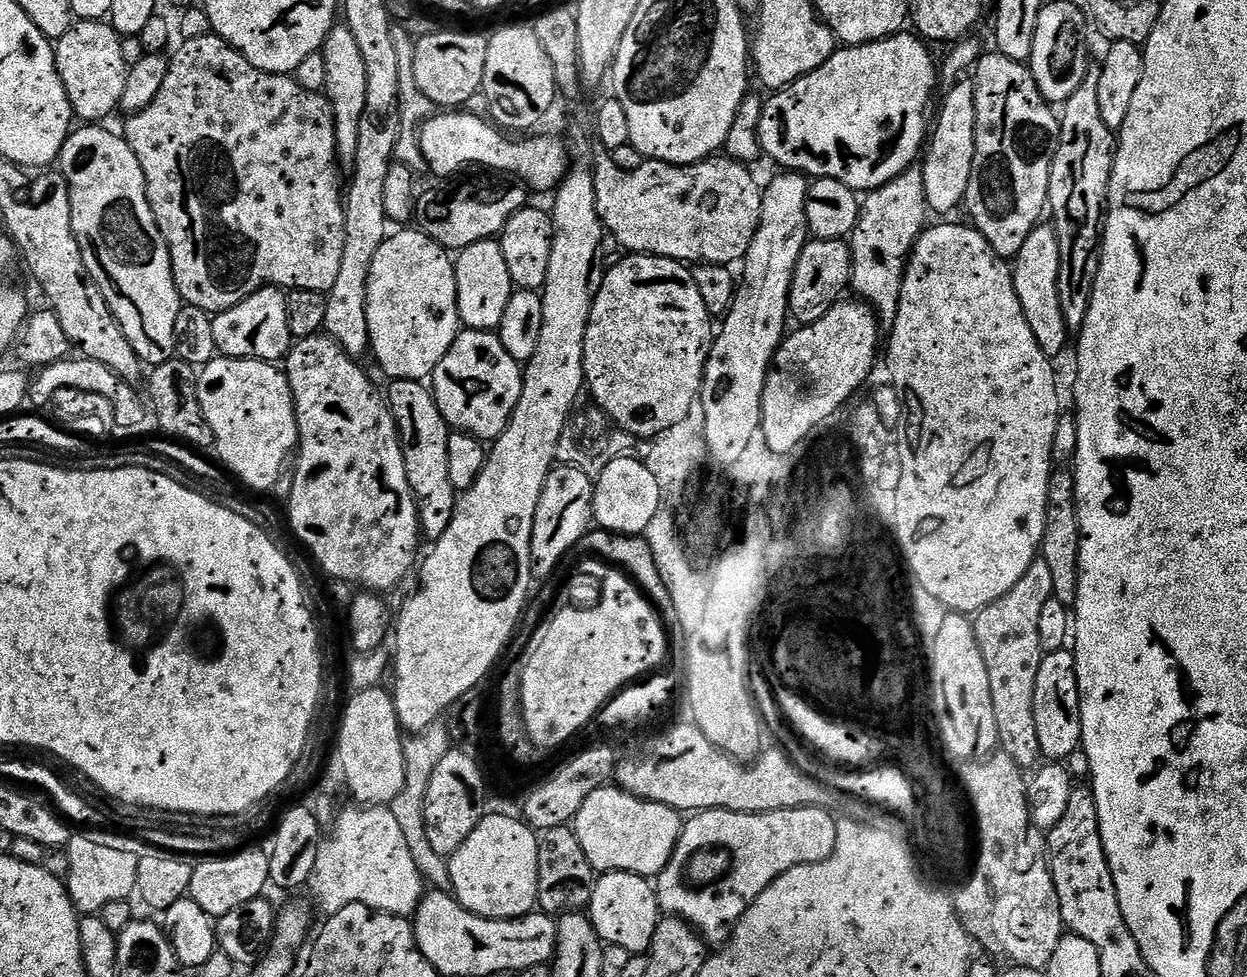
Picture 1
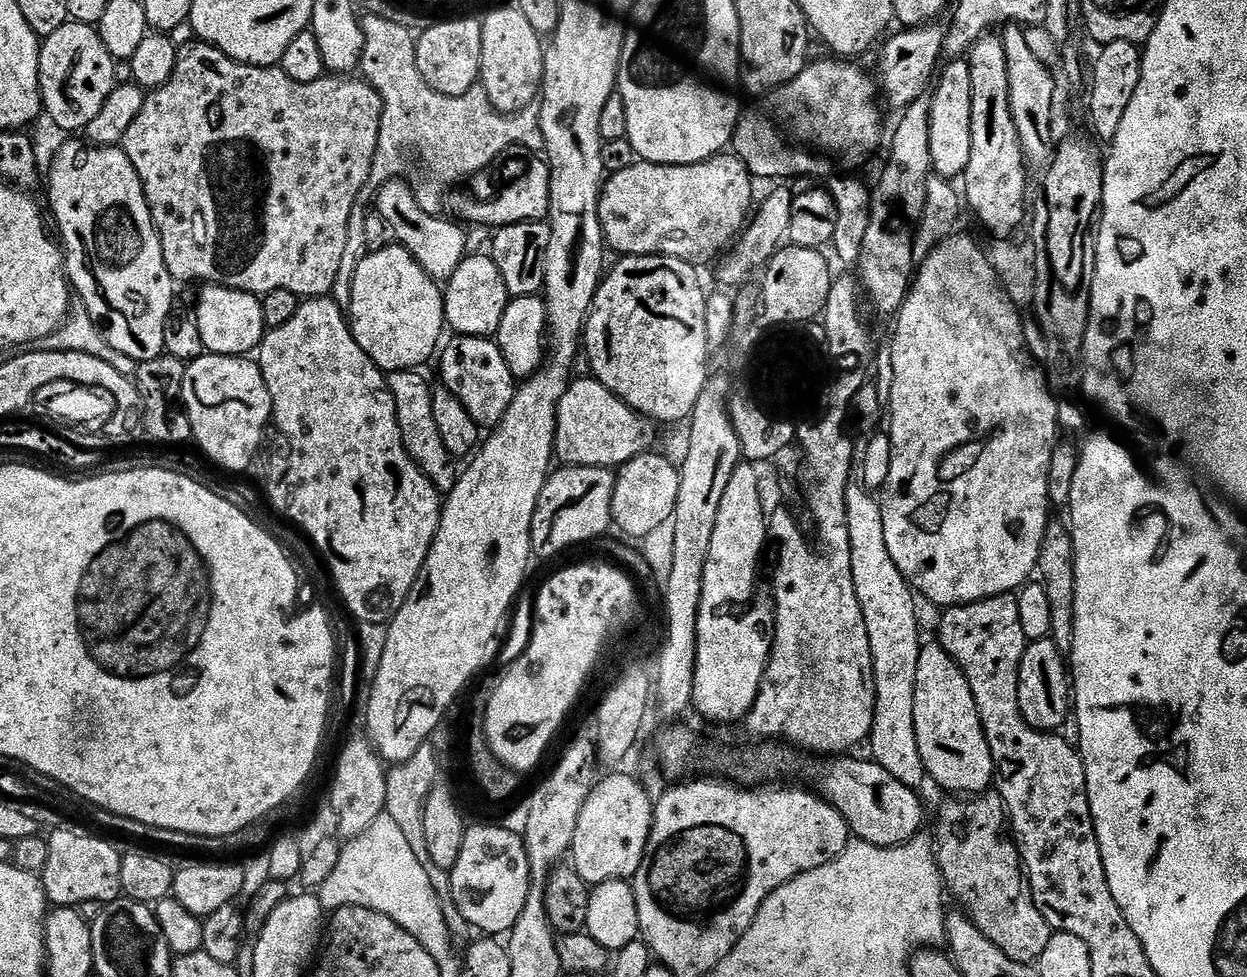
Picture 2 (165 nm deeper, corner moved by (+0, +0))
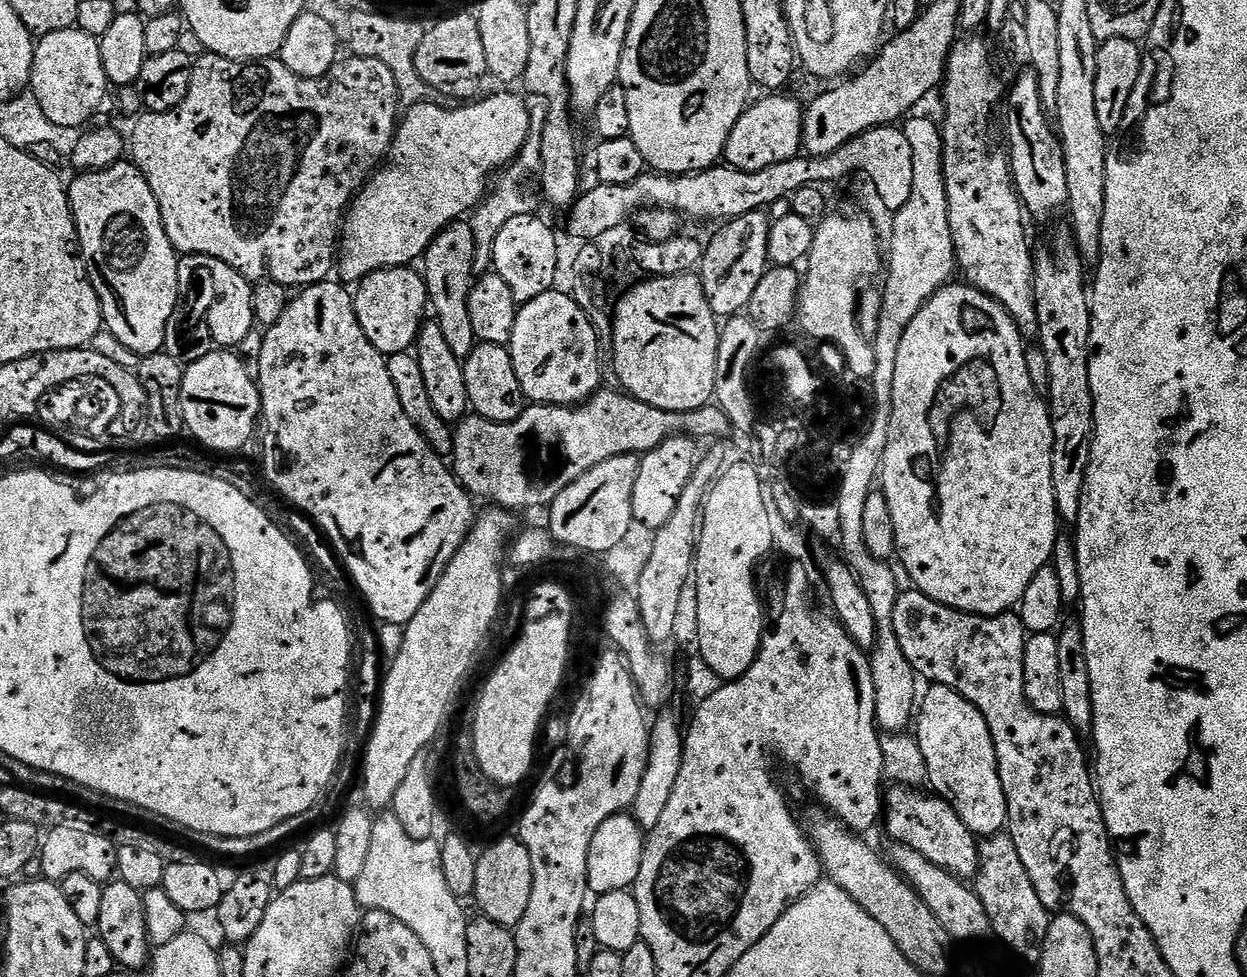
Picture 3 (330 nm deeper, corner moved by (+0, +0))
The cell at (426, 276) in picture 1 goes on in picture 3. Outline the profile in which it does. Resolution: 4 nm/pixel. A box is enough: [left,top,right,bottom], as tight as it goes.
[354,266,429,357]

